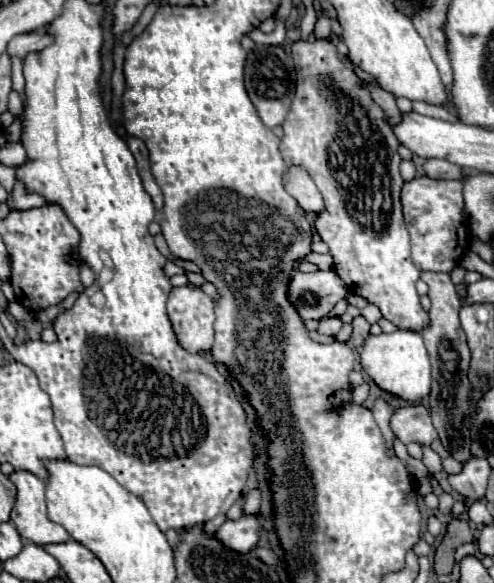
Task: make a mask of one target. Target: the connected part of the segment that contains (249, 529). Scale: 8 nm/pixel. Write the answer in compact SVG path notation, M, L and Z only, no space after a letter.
M242 516L240 520L226 520L216 532L216 540L226 548L246 554L258 542L258 532L262 530L262 522L258 516Z

